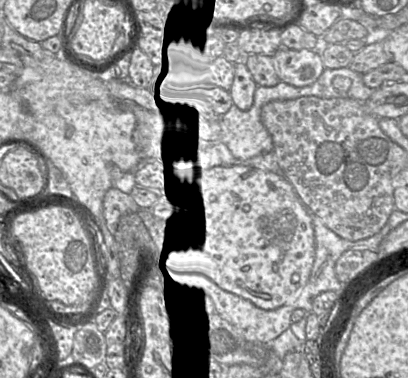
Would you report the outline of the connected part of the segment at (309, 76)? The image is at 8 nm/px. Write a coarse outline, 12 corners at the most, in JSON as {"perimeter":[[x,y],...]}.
{"perimeter":[[316,49],[273,54],[280,81],[311,85],[325,69]]}

